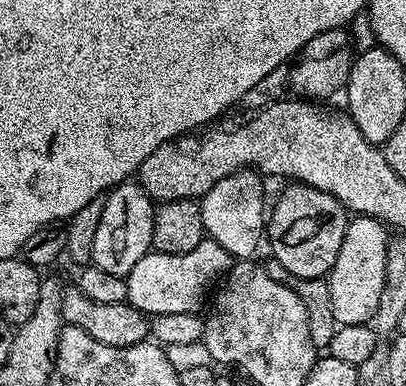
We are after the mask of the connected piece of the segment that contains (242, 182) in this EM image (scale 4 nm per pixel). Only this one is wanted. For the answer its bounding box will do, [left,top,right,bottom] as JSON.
[202,169,268,261]

